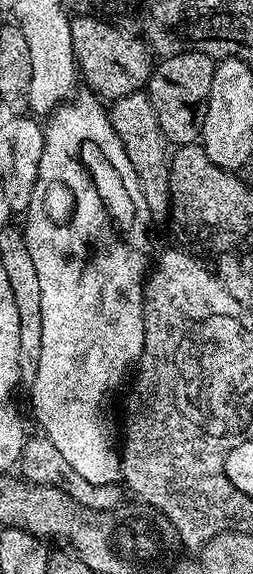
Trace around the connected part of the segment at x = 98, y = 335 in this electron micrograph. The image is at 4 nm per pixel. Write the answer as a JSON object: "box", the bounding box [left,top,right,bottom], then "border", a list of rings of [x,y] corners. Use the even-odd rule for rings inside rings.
{"box":[22,95,153,484],"border":[[[73,95],[71,99],[60,105],[51,113],[50,119],[44,128],[44,149],[38,166],[38,178],[32,187],[28,210],[23,217],[22,231],[26,238],[26,246],[30,250],[30,259],[34,261],[34,270],[38,270],[38,286],[42,293],[42,350],[40,351],[40,365],[36,376],[30,382],[32,388],[32,408],[36,411],[36,420],[40,423],[39,431],[58,446],[58,454],[82,474],[88,482],[95,484],[121,483],[120,449],[118,447],[118,424],[112,421],[112,399],[116,391],[129,379],[130,373],[137,367],[142,346],[144,345],[144,286],[150,271],[150,261],[153,259],[152,240],[148,237],[150,217],[146,198],[142,194],[142,186],[130,158],[126,158],[126,150],[112,128],[112,118],[107,107],[104,108],[95,95]]]}

